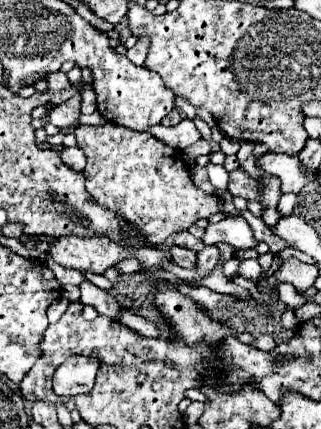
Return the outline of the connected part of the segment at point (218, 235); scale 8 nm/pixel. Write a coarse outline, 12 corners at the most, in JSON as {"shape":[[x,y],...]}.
{"shape":[[245,218],[209,224],[205,244],[227,242],[235,250],[255,248]]}

